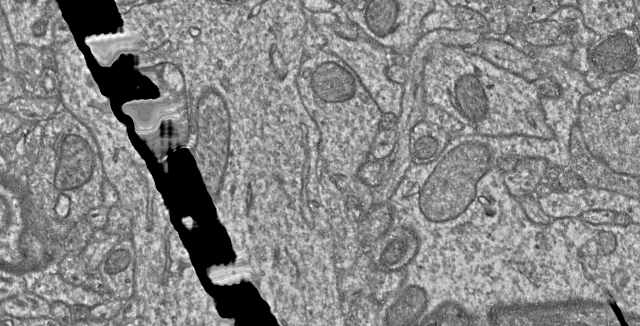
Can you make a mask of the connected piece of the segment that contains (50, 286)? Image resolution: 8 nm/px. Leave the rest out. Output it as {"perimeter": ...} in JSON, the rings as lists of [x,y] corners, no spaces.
{"perimeter":[[[56,270],[39,274],[38,278],[30,283],[29,291],[50,305],[54,302],[63,302],[69,307],[83,305],[91,309],[104,302],[101,294],[85,285],[75,286],[66,282]]]}

